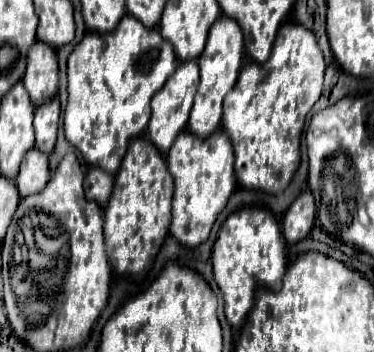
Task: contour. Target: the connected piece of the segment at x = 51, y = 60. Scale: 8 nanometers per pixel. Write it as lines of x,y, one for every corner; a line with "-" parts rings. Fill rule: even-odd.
43,41
33,43
29,51
23,85
31,97
31,103
37,107
57,95
59,69
57,69
57,53
53,47
47,47

